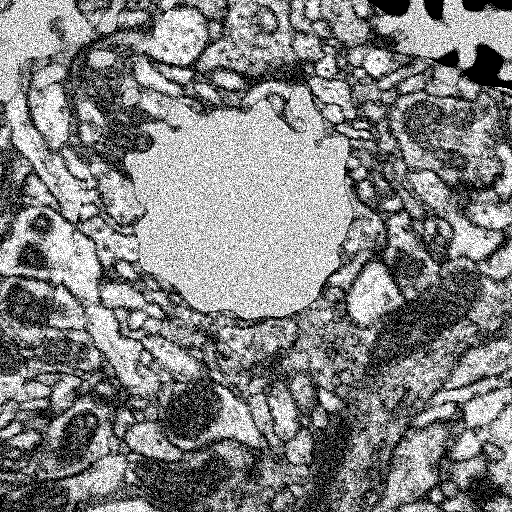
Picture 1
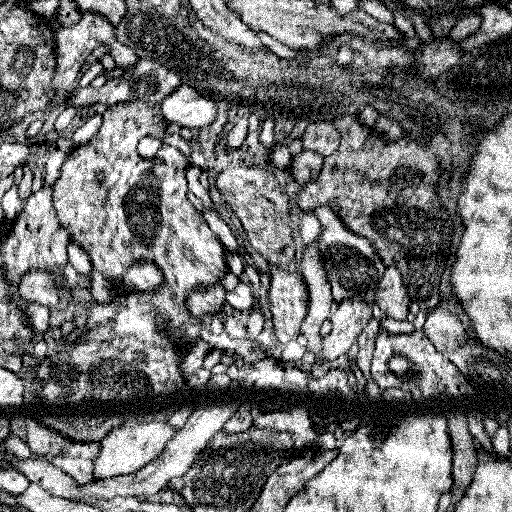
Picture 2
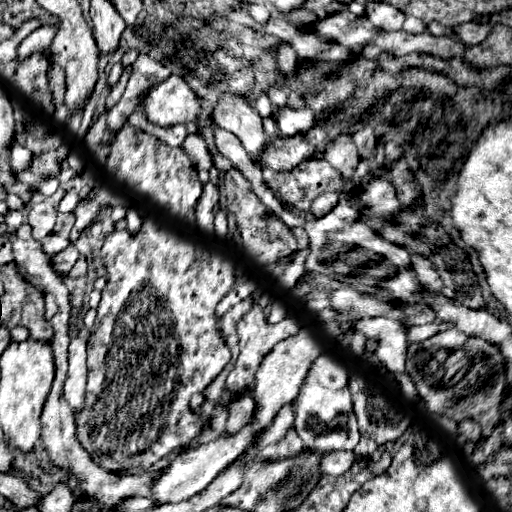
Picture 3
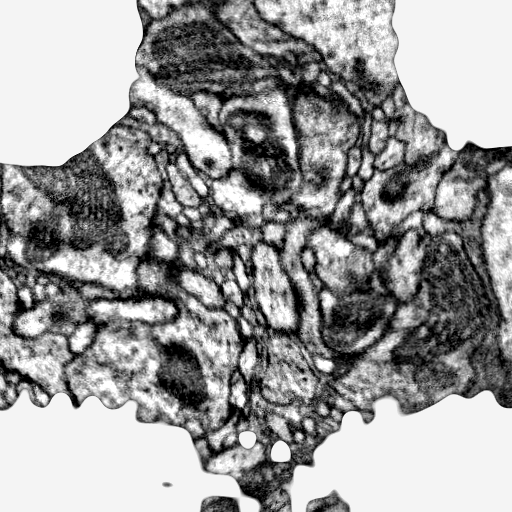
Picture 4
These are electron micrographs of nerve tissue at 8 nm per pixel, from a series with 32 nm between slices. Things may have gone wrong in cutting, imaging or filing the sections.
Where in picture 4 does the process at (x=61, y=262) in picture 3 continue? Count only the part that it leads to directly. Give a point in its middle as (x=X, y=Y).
(x=32, y=323)

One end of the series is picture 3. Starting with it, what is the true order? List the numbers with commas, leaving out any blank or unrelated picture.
3, 1, 2, 4

